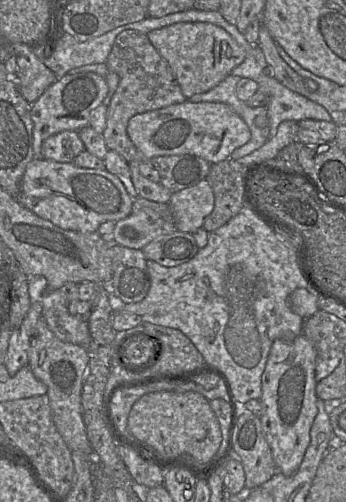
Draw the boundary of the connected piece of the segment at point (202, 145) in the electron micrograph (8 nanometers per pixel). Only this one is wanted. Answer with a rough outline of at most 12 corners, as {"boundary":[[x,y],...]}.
{"boundary":[[188,100],[134,115],[127,134],[138,196],[173,193],[140,163],[190,154],[229,159],[251,132],[227,104]]}

